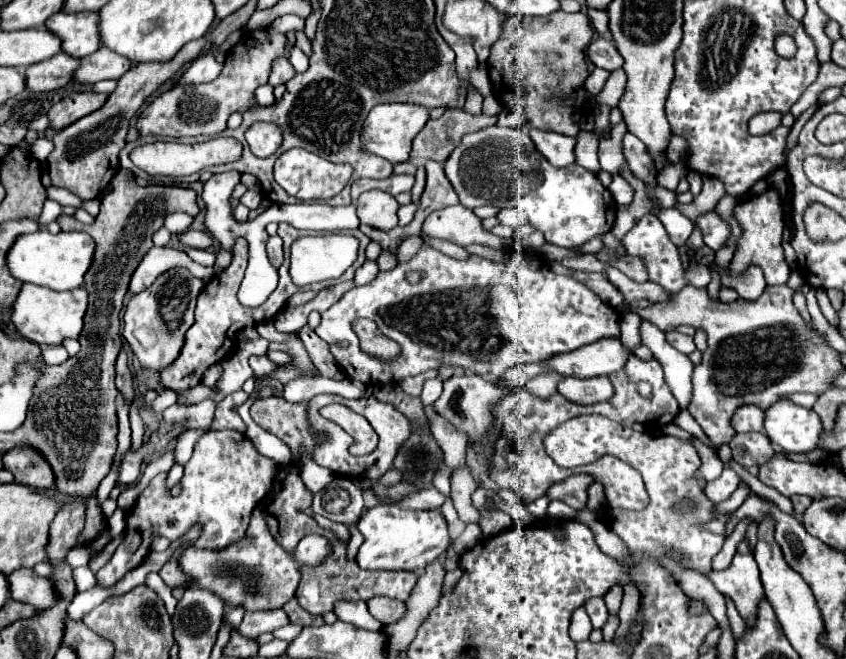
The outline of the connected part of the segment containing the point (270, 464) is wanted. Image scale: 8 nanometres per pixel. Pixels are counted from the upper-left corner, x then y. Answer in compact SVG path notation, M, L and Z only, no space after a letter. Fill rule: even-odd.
M209 431L205 433L193 449L193 457L189 459L185 467L185 475L181 479L183 491L181 495L173 497L165 489L165 473L157 475L149 487L139 495L135 507L127 513L125 541L117 547L111 560L97 571L97 581L103 587L109 587L117 583L125 573L139 566L143 559L149 554L146 553L151 547L152 535L165 535L170 542L181 539L191 525L201 525L201 535L197 543L183 545L177 549L169 563L163 565L161 575L163 581L171 587L183 585L189 587L193 577L181 571L179 557L181 551L187 547L197 549L225 549L229 543L235 543L245 537L245 531L249 527L249 517L253 507L261 503L263 497L267 497L273 489L273 481L277 475L277 463L269 457L263 457L253 441L239 431Z

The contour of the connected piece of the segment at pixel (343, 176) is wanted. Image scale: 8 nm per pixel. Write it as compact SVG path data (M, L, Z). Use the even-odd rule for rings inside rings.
M291 149L275 161L273 174L275 181L289 195L301 201L327 201L351 181L353 167L341 165L341 163L329 163L327 159L321 159L319 155L313 155L311 151L305 151L305 149Z

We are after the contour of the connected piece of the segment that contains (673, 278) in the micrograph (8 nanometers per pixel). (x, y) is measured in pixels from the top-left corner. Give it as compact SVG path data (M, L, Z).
M643 215L637 221L637 225L625 235L625 249L627 249L627 255L639 255L645 261L647 271L649 271L649 281L659 283L669 293L677 293L677 291L681 291L685 287L683 267L681 267L681 259L679 259L679 249L669 239L663 223L655 215Z

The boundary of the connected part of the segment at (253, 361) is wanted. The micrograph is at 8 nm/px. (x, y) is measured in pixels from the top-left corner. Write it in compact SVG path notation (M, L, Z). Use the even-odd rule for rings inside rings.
M253 355L253 357L249 357L249 365L251 365L255 377L267 377L267 375L271 375L271 373L281 369L281 365L273 363L267 355L261 355L261 357Z

